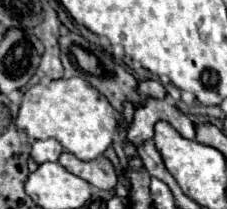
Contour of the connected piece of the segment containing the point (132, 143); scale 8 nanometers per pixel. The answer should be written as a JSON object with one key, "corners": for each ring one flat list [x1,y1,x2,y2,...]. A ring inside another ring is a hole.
{"corners":[[165,96,163,100,145,98,145,104,135,110,133,124,123,142,123,150,129,160,137,156,137,148,143,142,149,142,153,138,153,126,159,120,169,122,183,138,187,138,187,140,195,138,195,124,177,108,177,104,171,96]]}

